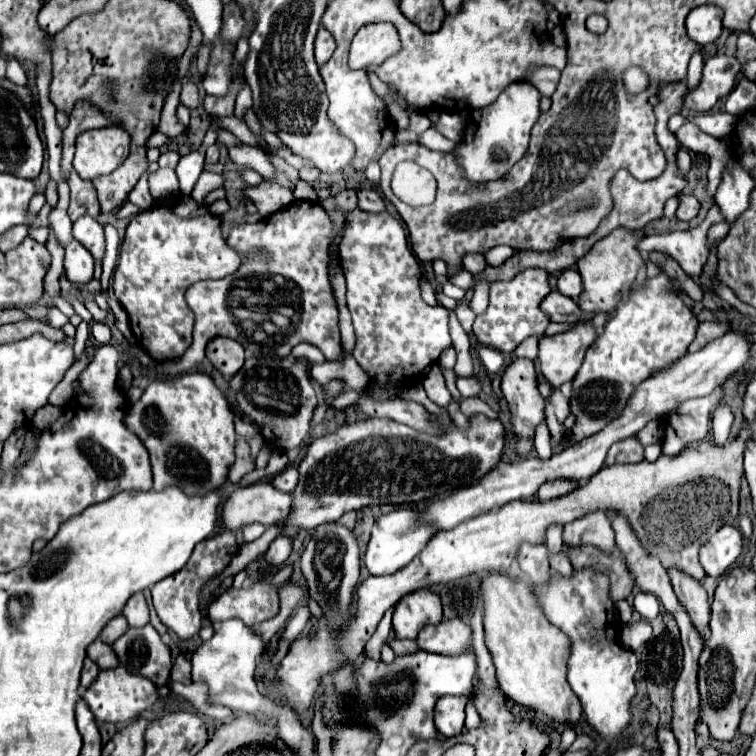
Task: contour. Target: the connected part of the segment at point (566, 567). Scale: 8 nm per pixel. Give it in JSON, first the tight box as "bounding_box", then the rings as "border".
{"bounding_box":[550,552,572,574],"border":[[[556,552],[556,554],[550,554],[550,566],[556,568],[556,572],[560,574],[570,574],[572,572],[572,566],[568,562],[568,558],[562,554],[562,552]]]}

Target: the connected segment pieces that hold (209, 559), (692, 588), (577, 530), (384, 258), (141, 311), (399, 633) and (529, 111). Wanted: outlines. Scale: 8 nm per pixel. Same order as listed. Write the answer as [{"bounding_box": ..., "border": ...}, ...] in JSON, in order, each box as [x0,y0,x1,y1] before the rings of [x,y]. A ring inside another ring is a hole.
[{"bounding_box":[152,534,238,640],"border":[[[216,534],[212,538],[202,540],[202,544],[198,544],[198,548],[194,548],[194,556],[190,556],[190,564],[186,564],[186,568],[182,568],[182,572],[176,572],[174,576],[160,580],[152,588],[152,602],[158,612],[158,618],[162,620],[164,626],[168,626],[172,632],[176,632],[176,636],[180,640],[190,640],[200,630],[202,610],[198,604],[198,592],[200,592],[202,584],[206,580],[210,580],[210,576],[216,576],[218,572],[222,572],[222,568],[228,566],[232,556],[238,552],[238,548],[234,544],[236,544],[234,534]]]},{"bounding_box":[668,568,710,632],"border":[[[670,568],[668,570],[674,592],[682,606],[688,610],[692,622],[700,632],[704,632],[708,620],[710,620],[710,602],[706,596],[706,590],[702,588],[700,582],[696,582],[692,576],[682,572],[680,568]]]},{"bounding_box":[564,510,614,552],"border":[[[594,510],[564,526],[564,542],[570,546],[592,544],[604,552],[614,552],[614,530],[604,510]]]},{"bounding_box":[340,208,452,400],"border":[[[360,208],[346,212],[346,232],[340,242],[340,258],[342,258],[346,284],[348,284],[348,294],[346,294],[348,310],[352,314],[352,324],[358,336],[354,358],[368,374],[370,384],[374,384],[364,392],[364,396],[372,400],[392,400],[396,398],[396,394],[382,388],[382,384],[404,384],[410,382],[414,374],[422,376],[424,370],[430,364],[434,364],[446,348],[452,346],[452,338],[448,332],[448,310],[442,305],[432,308],[422,300],[420,264],[412,254],[412,250],[408,248],[408,240],[402,224],[386,210],[378,214],[364,212]]]},{"bounding_box":[112,206,242,360],"border":[[[156,206],[148,212],[142,212],[132,218],[126,228],[124,242],[120,246],[118,266],[112,276],[112,288],[122,308],[128,312],[130,328],[138,344],[156,360],[162,358],[180,358],[186,348],[192,344],[192,324],[190,308],[186,306],[184,292],[190,284],[198,280],[220,280],[234,274],[242,266],[242,256],[232,250],[220,232],[218,216],[198,216],[198,218],[178,218],[170,212],[168,206]]]},{"bounding_box":[392,588,442,640],"border":[[[420,588],[406,594],[394,610],[392,628],[396,638],[414,640],[426,624],[438,624],[442,620],[442,602],[440,596],[430,588]]]},{"bounding_box":[452,82,542,182],"border":[[[516,82],[506,86],[494,104],[474,112],[474,116],[468,120],[464,140],[452,150],[468,182],[500,180],[526,154],[530,144],[530,130],[540,116],[540,100],[542,94],[538,88]]]}]

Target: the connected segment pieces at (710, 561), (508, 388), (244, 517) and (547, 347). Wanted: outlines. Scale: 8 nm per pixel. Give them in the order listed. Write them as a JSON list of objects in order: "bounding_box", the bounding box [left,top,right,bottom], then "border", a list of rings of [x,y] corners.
[{"bounding_box":[700,526,742,578],"border":[[[722,526],[702,548],[700,564],[708,576],[720,578],[724,570],[740,556],[742,552],[742,534],[734,526]]]},{"bounding_box":[502,360,544,458],"border":[[[514,360],[502,376],[502,394],[508,402],[508,414],[510,414],[510,428],[516,436],[516,448],[514,452],[520,458],[530,456],[530,452],[534,450],[534,432],[536,426],[544,422],[544,400],[538,392],[538,384],[536,384],[536,370],[534,364],[530,360]]]},{"bounding_box":[222,482,292,530],"border":[[[260,482],[248,488],[234,490],[222,508],[224,526],[230,530],[242,528],[250,522],[270,526],[290,516],[292,496],[278,492],[270,482]]]},{"bounding_box":[540,324,596,388],"border":[[[590,324],[540,338],[540,372],[552,388],[558,388],[576,376],[594,338],[596,334]]]}]

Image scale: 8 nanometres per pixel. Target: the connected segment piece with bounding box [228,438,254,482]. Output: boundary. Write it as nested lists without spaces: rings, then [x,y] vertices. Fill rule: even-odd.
[[[244,438],[236,440],[236,460],[230,466],[230,482],[240,482],[244,474],[248,474],[250,470],[254,470],[254,462],[250,458],[250,446],[246,444]]]

